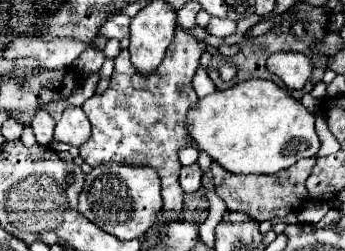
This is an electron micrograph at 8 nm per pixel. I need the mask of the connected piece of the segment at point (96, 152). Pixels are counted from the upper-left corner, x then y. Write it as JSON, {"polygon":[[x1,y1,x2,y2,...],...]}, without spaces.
{"polygon":[[176,29,176,37,166,49,164,61,150,75,142,75,130,63,128,51,122,51,114,61,114,73,108,89,102,95,90,97,82,109,92,123,92,135,86,143,80,145,80,157,92,165,120,163,120,165,138,165,152,167,162,179,162,197,164,197,164,219,182,221,184,215,184,191,178,183,180,161,178,149,184,145,194,145,186,133,186,113,198,103,198,97,192,89,192,77,198,69,200,55,206,51,206,45,198,39]]}

